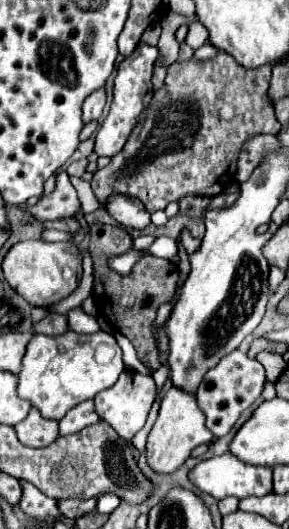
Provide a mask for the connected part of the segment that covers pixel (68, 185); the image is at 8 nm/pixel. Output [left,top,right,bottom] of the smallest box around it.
[20,170,80,220]

